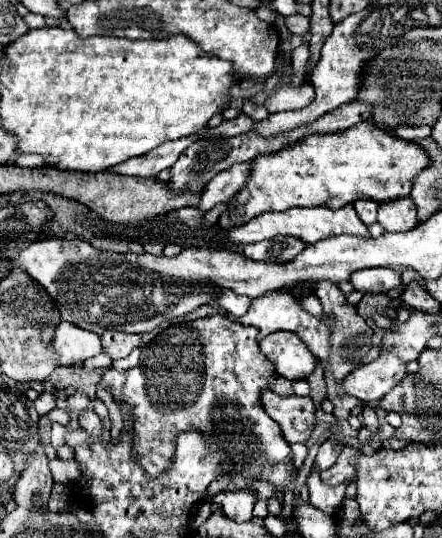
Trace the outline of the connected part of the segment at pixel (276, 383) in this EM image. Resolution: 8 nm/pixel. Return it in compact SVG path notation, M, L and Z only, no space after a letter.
M276 377L276 379L272 379L270 385L272 385L272 391L276 391L278 395L284 395L284 397L294 393L294 391L292 391L292 381L288 381L288 379L284 379L284 377Z

